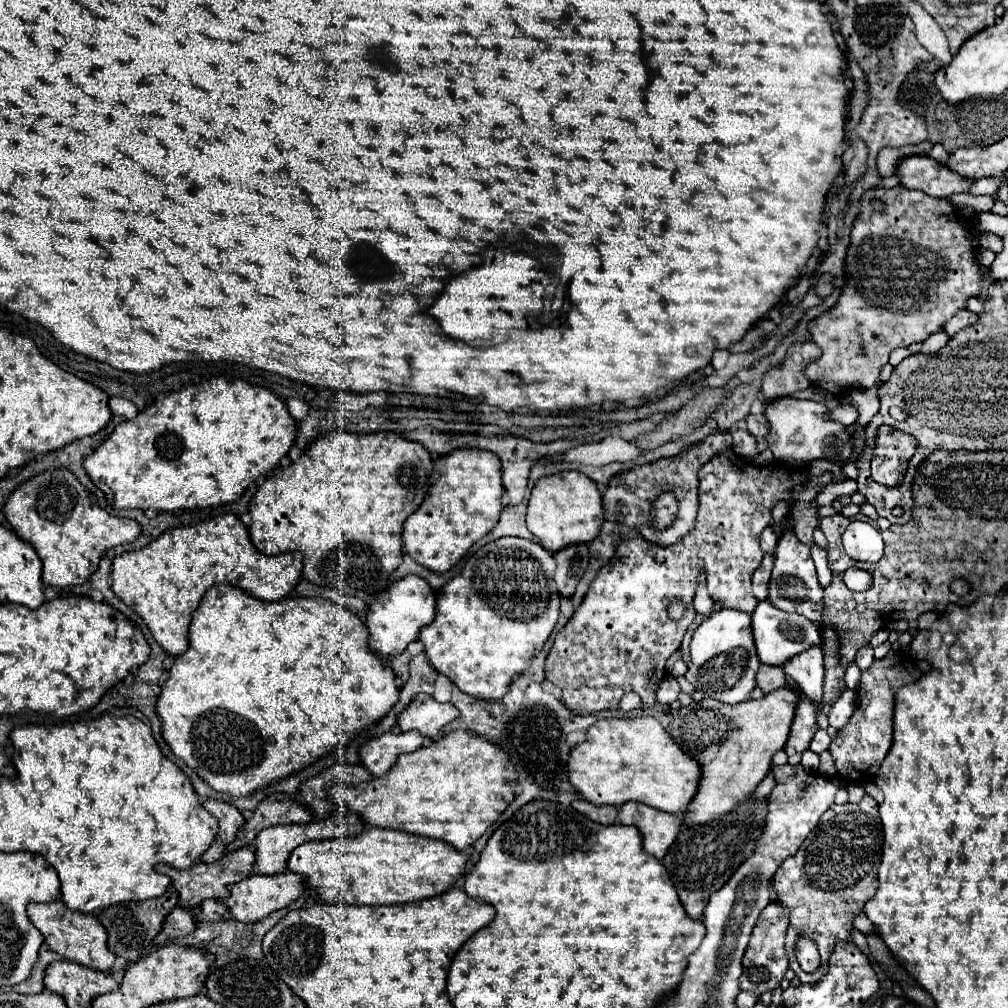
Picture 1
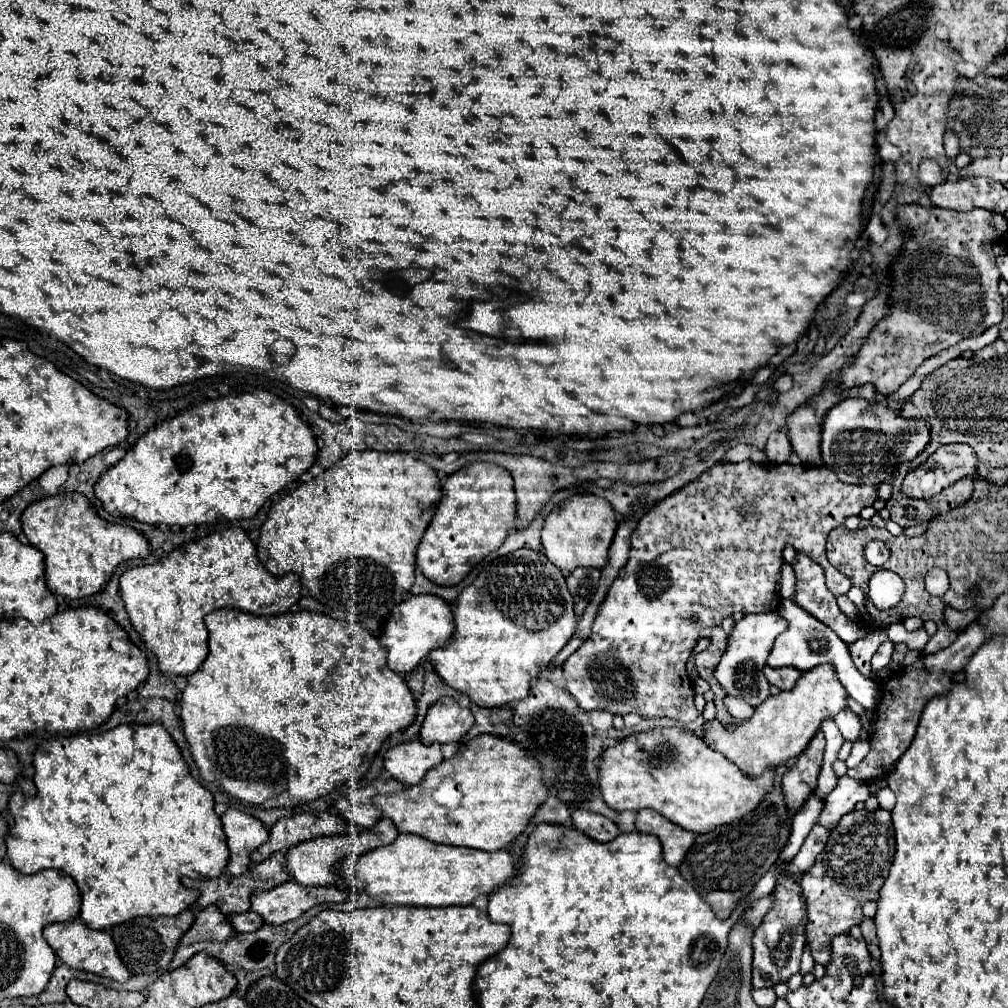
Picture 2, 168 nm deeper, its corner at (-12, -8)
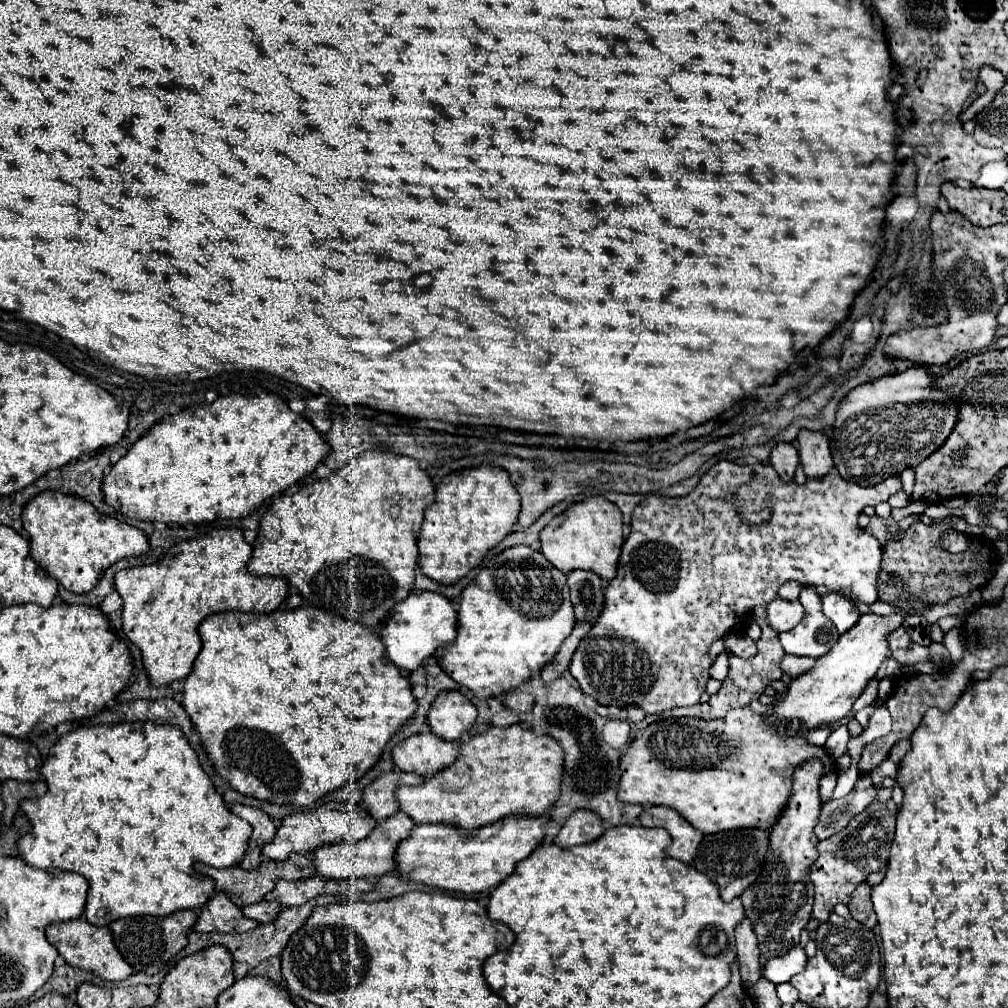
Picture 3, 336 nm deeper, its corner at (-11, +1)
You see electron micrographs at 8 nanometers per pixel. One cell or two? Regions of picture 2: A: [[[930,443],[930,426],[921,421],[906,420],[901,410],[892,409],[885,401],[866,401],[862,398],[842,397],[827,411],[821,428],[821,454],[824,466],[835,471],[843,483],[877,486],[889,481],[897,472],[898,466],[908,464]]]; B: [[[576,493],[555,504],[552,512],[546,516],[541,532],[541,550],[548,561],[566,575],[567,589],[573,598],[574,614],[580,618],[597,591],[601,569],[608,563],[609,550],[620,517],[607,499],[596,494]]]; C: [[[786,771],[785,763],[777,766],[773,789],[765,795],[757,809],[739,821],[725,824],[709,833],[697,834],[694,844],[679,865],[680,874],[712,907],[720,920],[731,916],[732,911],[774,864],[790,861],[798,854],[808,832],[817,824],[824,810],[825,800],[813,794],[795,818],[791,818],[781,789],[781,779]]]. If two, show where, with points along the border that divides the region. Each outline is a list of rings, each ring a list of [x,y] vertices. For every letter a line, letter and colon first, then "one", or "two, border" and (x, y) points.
A: one
B: two, border (600, 570), (595, 567), (580, 566), (574, 568), (566, 575)
C: two, border (792, 819), (790, 821), (789, 836), (779, 852), (778, 857), (780, 860)

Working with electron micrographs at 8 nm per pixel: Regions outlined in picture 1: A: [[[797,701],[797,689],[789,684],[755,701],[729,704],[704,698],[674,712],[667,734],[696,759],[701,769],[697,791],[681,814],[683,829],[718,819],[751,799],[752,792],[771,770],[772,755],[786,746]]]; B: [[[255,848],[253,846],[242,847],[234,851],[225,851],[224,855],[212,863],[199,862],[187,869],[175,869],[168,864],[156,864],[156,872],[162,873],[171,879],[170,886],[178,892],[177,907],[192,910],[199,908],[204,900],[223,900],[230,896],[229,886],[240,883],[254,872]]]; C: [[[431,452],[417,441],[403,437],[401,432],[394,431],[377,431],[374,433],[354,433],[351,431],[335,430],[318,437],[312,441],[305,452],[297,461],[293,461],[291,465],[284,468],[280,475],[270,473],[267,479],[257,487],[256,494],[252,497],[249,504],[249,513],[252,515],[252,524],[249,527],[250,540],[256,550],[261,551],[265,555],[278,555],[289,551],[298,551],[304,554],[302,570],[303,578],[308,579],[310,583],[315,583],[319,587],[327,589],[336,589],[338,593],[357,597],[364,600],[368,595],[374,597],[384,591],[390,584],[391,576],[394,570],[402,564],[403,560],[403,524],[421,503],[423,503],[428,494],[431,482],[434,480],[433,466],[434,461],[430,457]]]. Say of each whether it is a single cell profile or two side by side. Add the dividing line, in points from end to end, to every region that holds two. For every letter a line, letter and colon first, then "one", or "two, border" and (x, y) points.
A: one
B: one
C: one

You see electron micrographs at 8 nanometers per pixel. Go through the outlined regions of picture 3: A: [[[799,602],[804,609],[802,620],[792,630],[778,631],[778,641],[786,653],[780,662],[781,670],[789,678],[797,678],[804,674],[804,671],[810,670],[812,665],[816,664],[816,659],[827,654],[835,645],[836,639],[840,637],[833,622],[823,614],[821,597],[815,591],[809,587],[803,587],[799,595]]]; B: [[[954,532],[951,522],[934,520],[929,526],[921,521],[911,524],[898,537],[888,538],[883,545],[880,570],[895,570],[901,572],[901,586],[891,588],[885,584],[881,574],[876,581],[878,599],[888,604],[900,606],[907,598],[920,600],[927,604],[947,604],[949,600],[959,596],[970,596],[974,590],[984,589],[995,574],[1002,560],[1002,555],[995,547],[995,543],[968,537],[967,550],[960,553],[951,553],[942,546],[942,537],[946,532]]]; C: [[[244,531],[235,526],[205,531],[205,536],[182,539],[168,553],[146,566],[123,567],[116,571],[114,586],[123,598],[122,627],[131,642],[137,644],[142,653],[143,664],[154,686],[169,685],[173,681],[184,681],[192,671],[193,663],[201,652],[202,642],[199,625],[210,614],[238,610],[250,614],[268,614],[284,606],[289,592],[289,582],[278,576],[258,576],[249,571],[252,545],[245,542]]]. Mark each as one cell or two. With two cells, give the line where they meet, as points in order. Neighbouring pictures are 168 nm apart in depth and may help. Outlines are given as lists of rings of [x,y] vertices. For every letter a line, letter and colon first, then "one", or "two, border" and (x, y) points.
A: two, border (786, 655), (803, 655), (815, 659)
B: one
C: one

